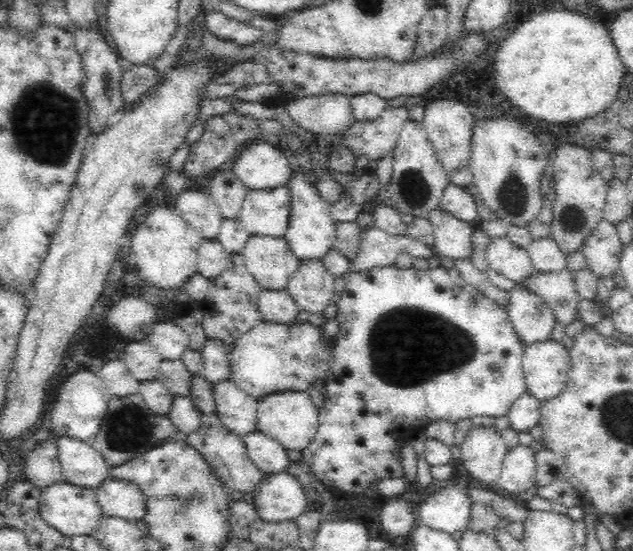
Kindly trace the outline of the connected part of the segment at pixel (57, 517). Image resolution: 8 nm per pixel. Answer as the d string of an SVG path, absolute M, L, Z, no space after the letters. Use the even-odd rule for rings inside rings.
M65 481L54 483L43 489L38 501L38 510L49 525L56 527L66 535L69 533L73 535L92 534L104 518L94 488Z

